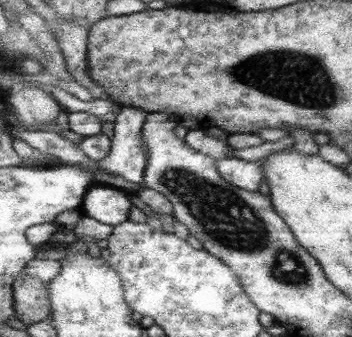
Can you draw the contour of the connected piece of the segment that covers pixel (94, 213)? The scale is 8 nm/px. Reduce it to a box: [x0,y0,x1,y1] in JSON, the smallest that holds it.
[81,184,133,226]

